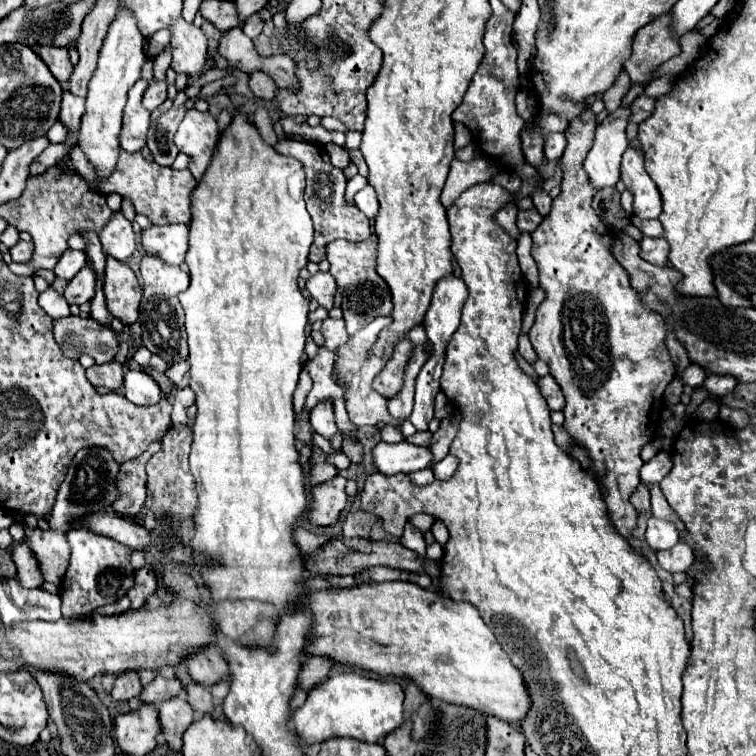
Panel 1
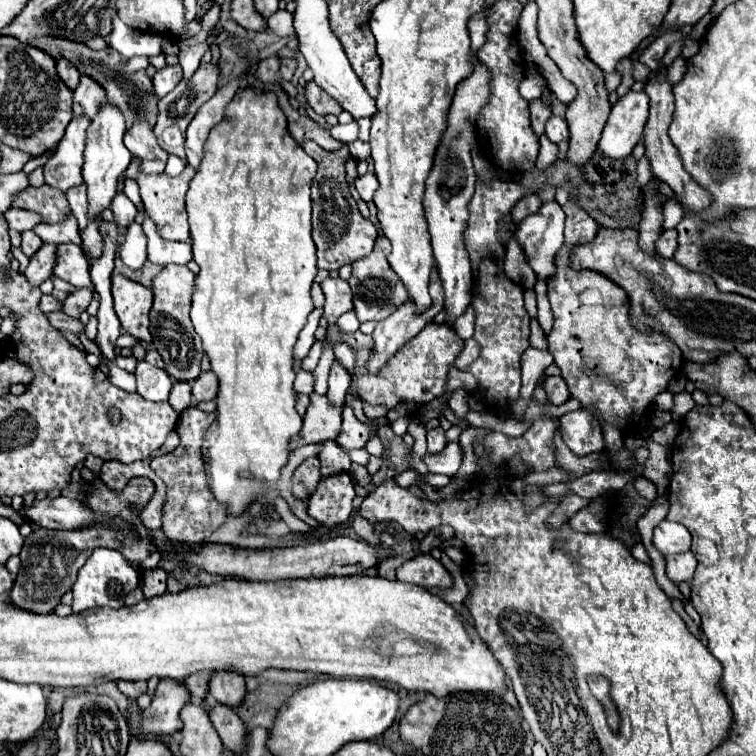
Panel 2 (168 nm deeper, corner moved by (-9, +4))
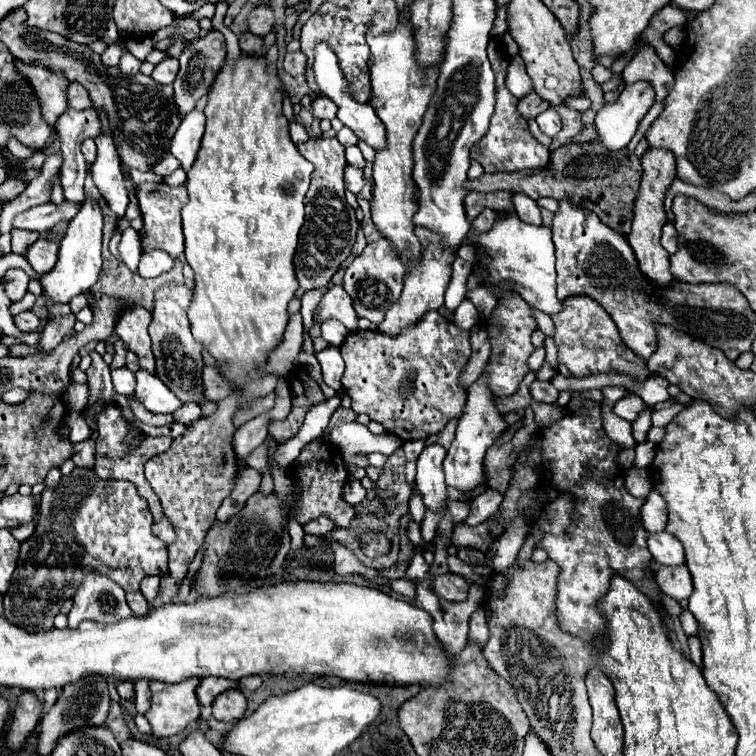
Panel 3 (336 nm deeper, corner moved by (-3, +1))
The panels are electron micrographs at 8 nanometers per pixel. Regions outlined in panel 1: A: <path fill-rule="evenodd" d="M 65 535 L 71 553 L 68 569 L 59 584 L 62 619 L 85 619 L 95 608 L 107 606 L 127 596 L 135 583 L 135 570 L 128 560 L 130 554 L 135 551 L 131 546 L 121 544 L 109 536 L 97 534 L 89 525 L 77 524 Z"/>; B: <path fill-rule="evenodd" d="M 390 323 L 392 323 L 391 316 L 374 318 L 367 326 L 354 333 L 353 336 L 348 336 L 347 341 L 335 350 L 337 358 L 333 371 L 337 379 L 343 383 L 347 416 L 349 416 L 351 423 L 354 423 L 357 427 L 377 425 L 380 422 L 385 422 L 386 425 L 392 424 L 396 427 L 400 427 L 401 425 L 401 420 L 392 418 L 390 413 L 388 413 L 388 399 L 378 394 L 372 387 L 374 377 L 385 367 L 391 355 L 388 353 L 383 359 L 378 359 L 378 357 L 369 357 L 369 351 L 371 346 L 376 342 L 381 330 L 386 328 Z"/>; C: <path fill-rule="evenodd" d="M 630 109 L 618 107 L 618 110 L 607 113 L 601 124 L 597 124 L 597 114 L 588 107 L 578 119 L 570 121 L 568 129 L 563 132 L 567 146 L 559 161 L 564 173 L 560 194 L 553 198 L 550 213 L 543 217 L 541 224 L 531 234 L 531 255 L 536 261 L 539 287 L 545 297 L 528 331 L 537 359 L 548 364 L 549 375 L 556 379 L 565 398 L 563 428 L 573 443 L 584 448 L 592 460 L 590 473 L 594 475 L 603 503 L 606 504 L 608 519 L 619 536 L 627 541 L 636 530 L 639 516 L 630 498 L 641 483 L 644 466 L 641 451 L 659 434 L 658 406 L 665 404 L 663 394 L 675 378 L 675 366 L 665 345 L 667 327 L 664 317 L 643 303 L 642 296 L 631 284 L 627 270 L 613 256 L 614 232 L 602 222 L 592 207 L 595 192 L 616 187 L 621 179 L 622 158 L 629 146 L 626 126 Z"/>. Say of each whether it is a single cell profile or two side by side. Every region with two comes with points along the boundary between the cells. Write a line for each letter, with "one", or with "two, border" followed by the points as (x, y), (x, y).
A: one
B: one
C: two, border (597, 124), (592, 144), (588, 148), (582, 163), (586, 178), (595, 191)

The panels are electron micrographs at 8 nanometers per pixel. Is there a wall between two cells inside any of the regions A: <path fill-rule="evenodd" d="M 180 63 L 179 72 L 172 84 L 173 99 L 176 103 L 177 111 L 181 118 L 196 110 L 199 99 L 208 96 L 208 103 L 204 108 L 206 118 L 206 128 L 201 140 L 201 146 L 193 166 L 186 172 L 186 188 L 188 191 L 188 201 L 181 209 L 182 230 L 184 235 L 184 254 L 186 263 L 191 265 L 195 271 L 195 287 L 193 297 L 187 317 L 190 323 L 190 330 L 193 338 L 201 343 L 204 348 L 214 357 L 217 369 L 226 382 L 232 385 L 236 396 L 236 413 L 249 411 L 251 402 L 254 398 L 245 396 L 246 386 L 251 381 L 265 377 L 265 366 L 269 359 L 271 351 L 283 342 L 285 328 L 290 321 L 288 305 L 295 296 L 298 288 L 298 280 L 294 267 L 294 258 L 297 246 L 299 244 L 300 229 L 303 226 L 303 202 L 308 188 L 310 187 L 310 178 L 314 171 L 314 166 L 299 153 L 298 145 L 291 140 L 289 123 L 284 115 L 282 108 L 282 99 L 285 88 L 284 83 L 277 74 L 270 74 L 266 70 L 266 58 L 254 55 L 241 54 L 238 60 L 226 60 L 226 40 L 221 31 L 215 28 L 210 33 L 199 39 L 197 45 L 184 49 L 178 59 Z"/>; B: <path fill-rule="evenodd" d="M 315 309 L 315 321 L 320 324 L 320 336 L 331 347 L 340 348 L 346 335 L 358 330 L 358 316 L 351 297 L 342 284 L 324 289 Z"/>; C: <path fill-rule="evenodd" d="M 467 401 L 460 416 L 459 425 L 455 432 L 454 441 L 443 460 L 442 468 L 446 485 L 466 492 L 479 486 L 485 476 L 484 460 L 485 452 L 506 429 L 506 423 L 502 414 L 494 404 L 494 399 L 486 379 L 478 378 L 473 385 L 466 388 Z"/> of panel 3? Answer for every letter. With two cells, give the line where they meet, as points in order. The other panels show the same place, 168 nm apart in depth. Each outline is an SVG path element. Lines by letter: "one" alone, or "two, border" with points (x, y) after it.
A: two, border (226, 60), (209, 86), (208, 95)
B: two, border (320, 324), (324, 320), (333, 318), (339, 320), (350, 331)
C: one

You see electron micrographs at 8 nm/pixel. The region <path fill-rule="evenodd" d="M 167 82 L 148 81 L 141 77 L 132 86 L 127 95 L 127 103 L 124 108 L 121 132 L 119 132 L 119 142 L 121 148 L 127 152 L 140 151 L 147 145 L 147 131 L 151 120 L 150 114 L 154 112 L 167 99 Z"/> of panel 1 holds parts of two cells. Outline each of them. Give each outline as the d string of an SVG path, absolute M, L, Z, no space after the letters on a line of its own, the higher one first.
M140 77L127 95L121 132L119 132L120 146L127 152L140 151L147 145L147 131L151 123L151 113L142 106L141 101L148 85L149 81Z
M149 81L149 85L143 94L142 106L147 112L153 113L167 99L167 82Z

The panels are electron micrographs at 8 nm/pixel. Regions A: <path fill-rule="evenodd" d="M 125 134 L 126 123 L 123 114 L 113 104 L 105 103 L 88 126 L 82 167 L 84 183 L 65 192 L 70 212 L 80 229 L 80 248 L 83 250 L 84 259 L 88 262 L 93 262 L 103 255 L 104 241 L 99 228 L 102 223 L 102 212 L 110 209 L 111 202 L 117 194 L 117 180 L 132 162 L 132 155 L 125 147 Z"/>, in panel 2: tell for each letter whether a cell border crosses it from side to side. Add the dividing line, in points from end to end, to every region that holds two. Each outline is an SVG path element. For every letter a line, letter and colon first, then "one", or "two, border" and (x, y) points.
A: two, border (85, 183), (87, 222), (80, 229)

